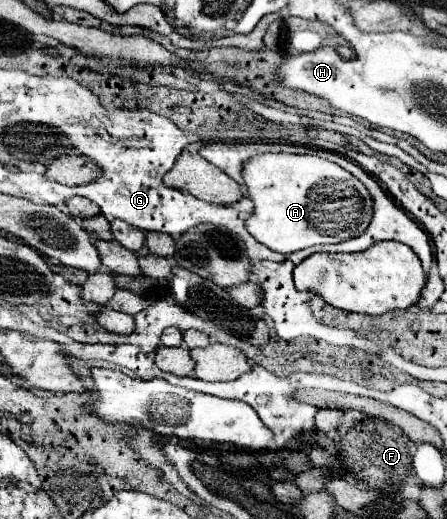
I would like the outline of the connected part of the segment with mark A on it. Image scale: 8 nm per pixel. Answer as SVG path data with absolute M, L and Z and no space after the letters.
M260 153L244 163L242 179L246 195L254 203L254 213L246 219L246 231L278 253L358 237L372 219L372 199L366 187L336 163L320 157Z

